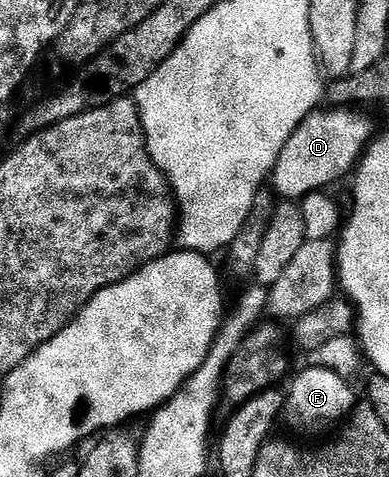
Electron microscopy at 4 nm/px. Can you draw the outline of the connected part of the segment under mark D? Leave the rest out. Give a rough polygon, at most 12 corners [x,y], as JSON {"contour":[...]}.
{"contour":[[353,107],[314,111],[273,164],[302,199],[345,177],[373,137]]}

